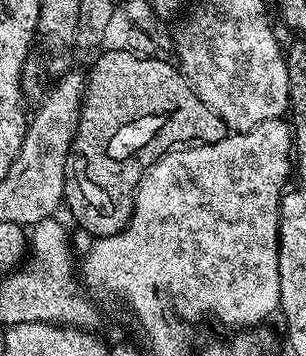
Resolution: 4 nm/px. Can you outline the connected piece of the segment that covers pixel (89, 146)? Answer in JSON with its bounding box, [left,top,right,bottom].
[66,47,230,238]

